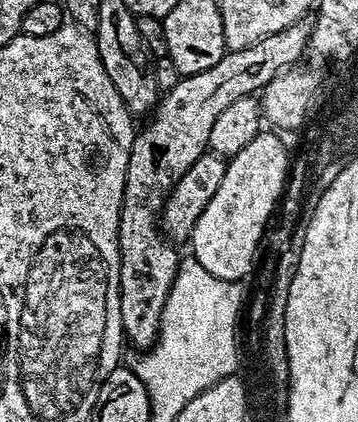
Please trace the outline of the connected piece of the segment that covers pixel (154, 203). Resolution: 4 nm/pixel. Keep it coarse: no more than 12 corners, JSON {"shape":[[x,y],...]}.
{"shape":[[303,19],[165,90],[137,130],[118,224],[120,319],[145,351],[180,253],[172,187],[236,99],[297,66]]}

